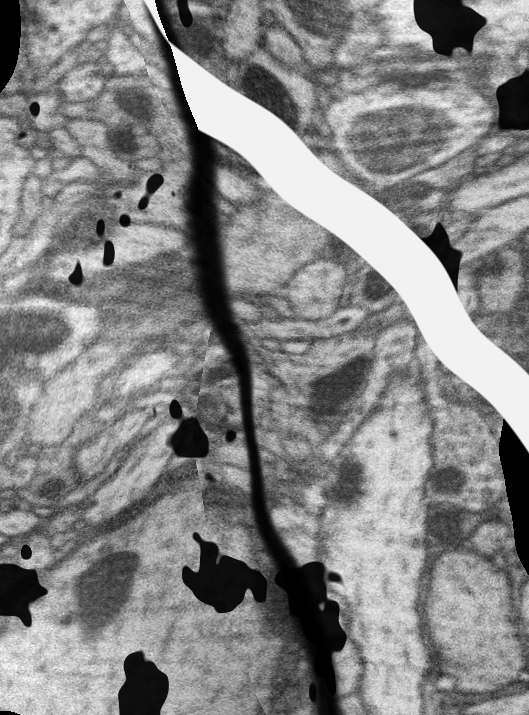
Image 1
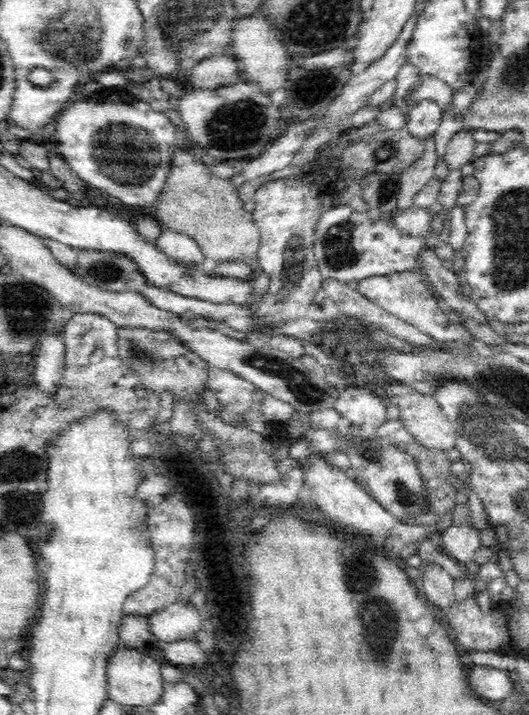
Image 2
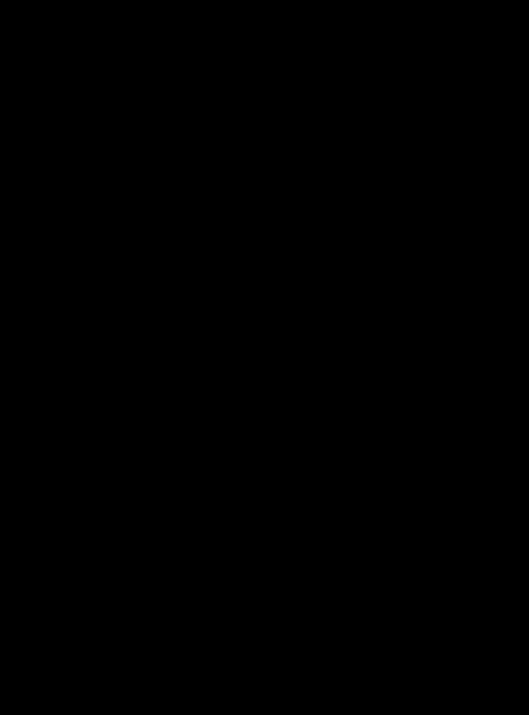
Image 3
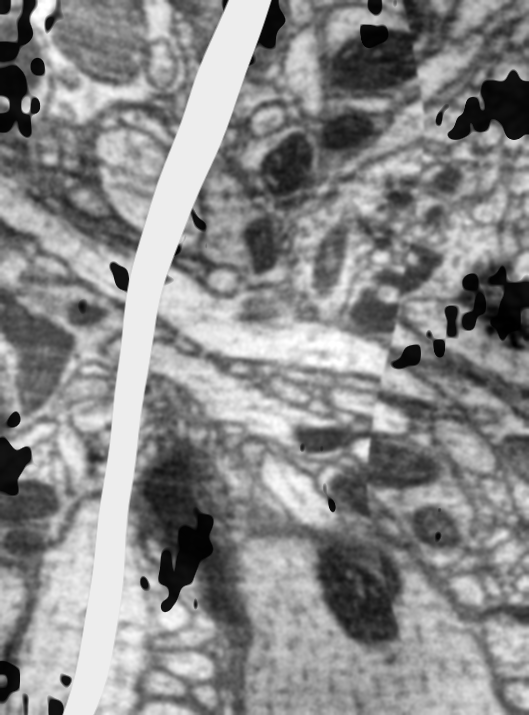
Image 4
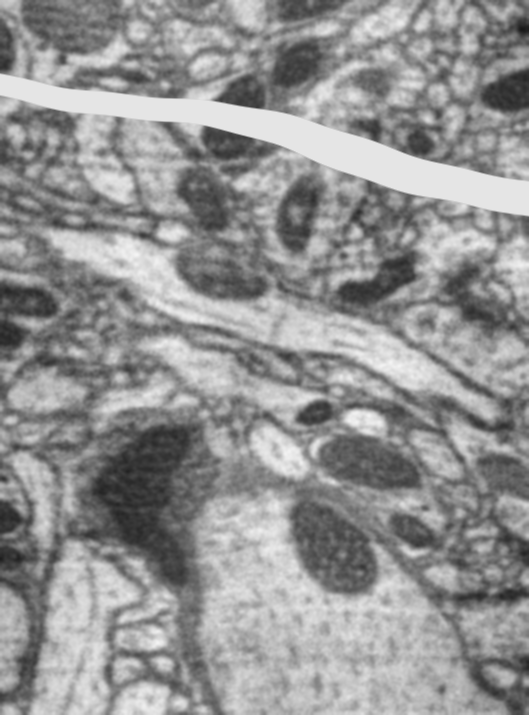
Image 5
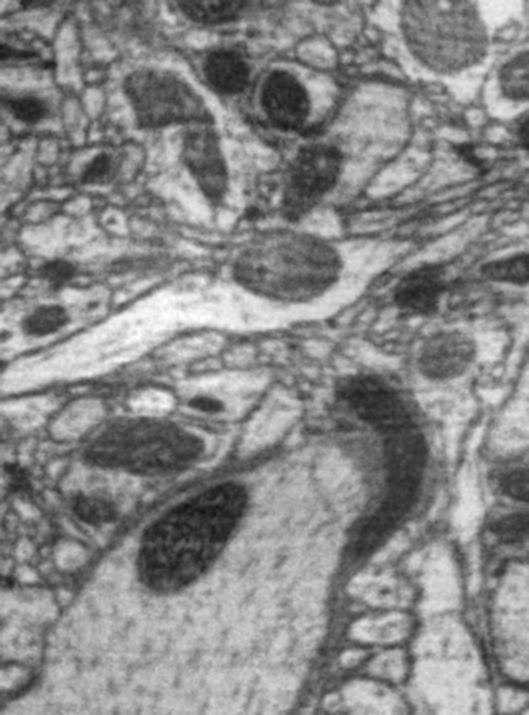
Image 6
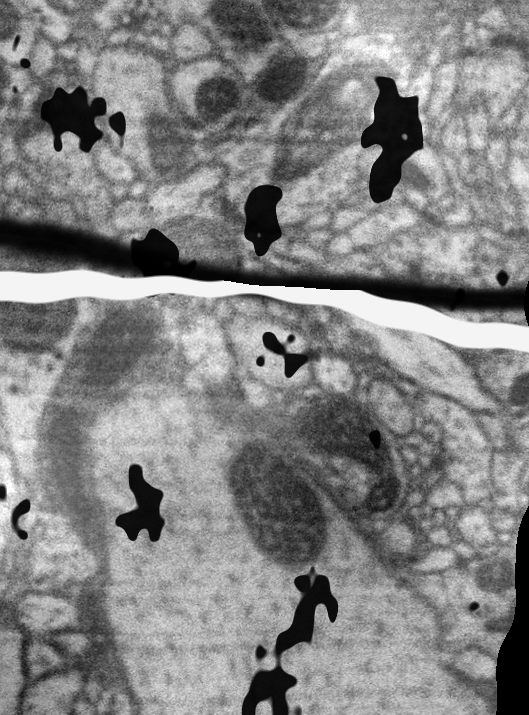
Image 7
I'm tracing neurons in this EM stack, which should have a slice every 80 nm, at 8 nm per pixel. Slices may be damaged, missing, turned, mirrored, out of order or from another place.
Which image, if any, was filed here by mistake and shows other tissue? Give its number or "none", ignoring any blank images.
none

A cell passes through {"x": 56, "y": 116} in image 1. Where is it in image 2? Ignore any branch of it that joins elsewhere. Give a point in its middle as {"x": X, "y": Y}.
{"x": 459, "y": 151}

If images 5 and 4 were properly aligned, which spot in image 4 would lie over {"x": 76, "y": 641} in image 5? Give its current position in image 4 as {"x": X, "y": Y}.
{"x": 63, "y": 636}

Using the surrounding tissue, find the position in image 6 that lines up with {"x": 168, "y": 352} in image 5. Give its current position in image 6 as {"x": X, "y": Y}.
{"x": 356, "y": 335}

